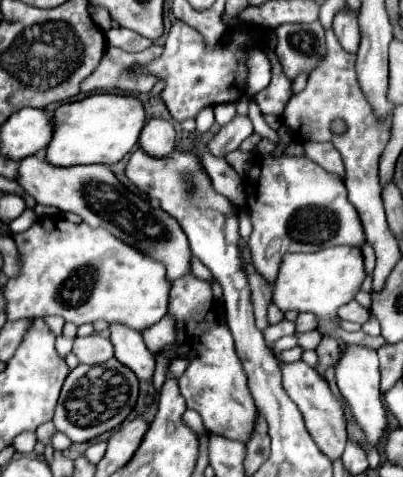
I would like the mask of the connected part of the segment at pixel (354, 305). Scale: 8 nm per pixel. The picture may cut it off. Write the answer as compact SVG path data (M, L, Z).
M350 300L348 304L344 304L340 308L340 318L342 320L350 320L350 322L358 322L358 324L364 324L370 316L370 310L362 308L356 300Z

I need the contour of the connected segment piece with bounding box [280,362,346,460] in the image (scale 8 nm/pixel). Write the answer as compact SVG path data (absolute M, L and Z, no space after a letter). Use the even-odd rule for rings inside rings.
M304 362L286 364L280 370L282 370L282 378L284 378L282 380L284 390L292 398L292 402L298 406L298 410L302 412L302 418L306 422L306 430L312 436L312 440L316 442L316 446L330 460L340 458L344 452L344 446L346 446L346 422L344 422L344 414L342 414L340 404L334 400L334 396L330 392L328 382L322 376L318 376L318 372Z

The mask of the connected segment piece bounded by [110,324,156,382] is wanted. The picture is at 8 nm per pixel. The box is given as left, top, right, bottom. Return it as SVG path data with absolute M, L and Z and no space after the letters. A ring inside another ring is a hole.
M110 324L110 332L112 332L110 340L112 340L114 350L116 350L114 356L122 364L126 364L138 376L138 380L150 382L154 376L156 358L146 348L140 332L136 332L124 324Z

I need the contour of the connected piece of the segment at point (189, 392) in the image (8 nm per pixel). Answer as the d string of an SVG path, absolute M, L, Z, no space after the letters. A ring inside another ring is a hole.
M192 274L176 280L174 288L170 290L168 312L176 318L174 344L178 354L190 360L186 372L178 380L180 392L186 398L186 406L202 416L202 422L210 434L246 444L246 440L250 440L254 434L258 412L246 384L242 360L234 350L232 332L216 318L210 284L194 278Z

